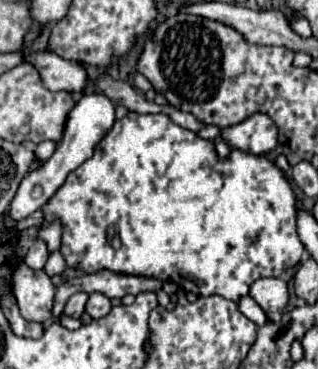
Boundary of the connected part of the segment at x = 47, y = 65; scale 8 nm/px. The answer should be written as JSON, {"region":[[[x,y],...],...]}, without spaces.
{"region":[[[55,52],[31,54],[25,58],[25,62],[31,62],[39,70],[45,88],[51,92],[83,92],[87,88],[87,70],[77,62],[57,56]]]}

